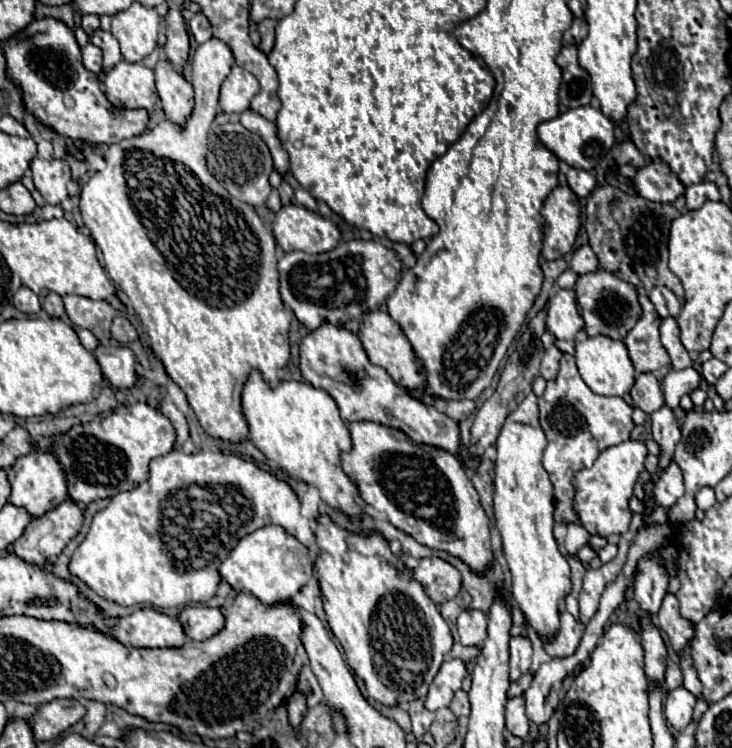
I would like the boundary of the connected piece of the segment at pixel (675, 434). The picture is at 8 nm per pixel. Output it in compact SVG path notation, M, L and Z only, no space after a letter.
M667 405L651 415L651 423L653 423L653 433L651 435L653 435L653 439L657 441L657 445L661 449L661 453L659 453L659 467L651 475L651 481L657 483L661 473L665 471L665 465L669 465L669 461L673 457L673 451L675 451L677 441L681 439L681 433L679 433L677 419L675 419L673 411Z

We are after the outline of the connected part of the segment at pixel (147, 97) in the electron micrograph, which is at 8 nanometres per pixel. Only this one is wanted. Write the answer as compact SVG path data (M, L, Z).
M121 61L113 71L105 73L105 95L119 109L155 109L155 75L143 63Z

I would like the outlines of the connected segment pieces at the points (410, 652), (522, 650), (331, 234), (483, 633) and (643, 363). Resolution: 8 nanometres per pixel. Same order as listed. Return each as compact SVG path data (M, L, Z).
M317 517L317 581L323 593L323 607L327 613L329 627L339 639L349 667L367 687L367 695L383 705L409 703L423 699L427 689L437 675L445 653L453 647L453 637L447 621L439 615L435 603L425 595L423 587L413 579L411 571L391 553L389 543L381 535L363 537L359 533L347 533L337 527L329 517Z
M513 637L509 641L509 651L511 651L511 671L509 671L509 679L511 681L517 681L523 673L529 671L531 655L533 655L531 639L529 637Z
M289 205L275 213L273 233L285 253L327 253L341 241L341 233L335 223L303 205Z
M467 609L457 619L457 629L463 645L483 645L487 637L487 615L477 609Z
M641 295L639 303L643 307L643 317L637 321L633 331L629 331L629 335L625 337L625 345L637 373L647 371L657 377L663 377L663 373L669 367L669 355L665 353L665 347L661 345L659 339L661 317L651 305L647 295Z

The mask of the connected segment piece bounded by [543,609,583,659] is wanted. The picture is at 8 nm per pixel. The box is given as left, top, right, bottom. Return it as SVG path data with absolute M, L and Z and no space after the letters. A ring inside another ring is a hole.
M565 609L561 611L561 627L559 633L551 639L543 643L543 649L551 655L551 657L571 657L577 651L577 645L581 641L581 625L573 619L571 613L567 613Z

